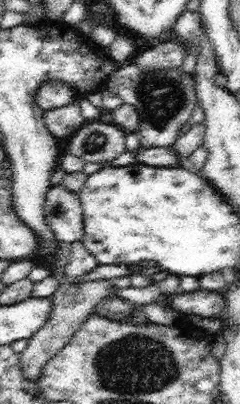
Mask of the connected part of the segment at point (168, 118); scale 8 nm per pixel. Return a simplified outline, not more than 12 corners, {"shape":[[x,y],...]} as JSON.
{"shape":[[125,61],[110,90],[142,116],[140,145],[170,147],[198,107],[181,67]]}

